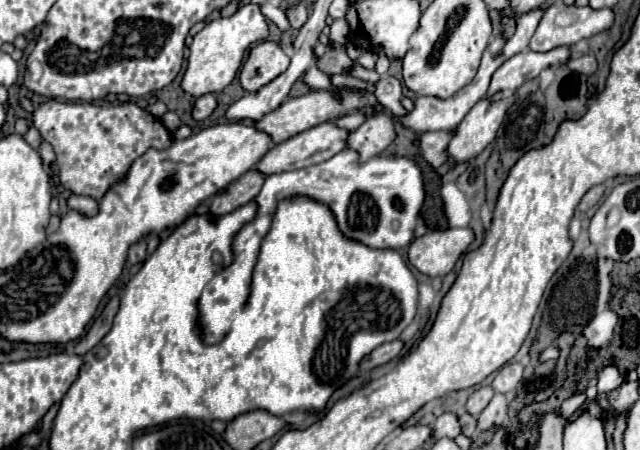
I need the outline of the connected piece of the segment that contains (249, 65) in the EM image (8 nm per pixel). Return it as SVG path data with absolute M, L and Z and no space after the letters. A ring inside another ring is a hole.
M259 42L251 48L249 58L245 60L239 80L241 86L249 92L259 90L273 78L277 78L281 72L285 72L289 66L289 56L283 52L283 48L277 42Z

